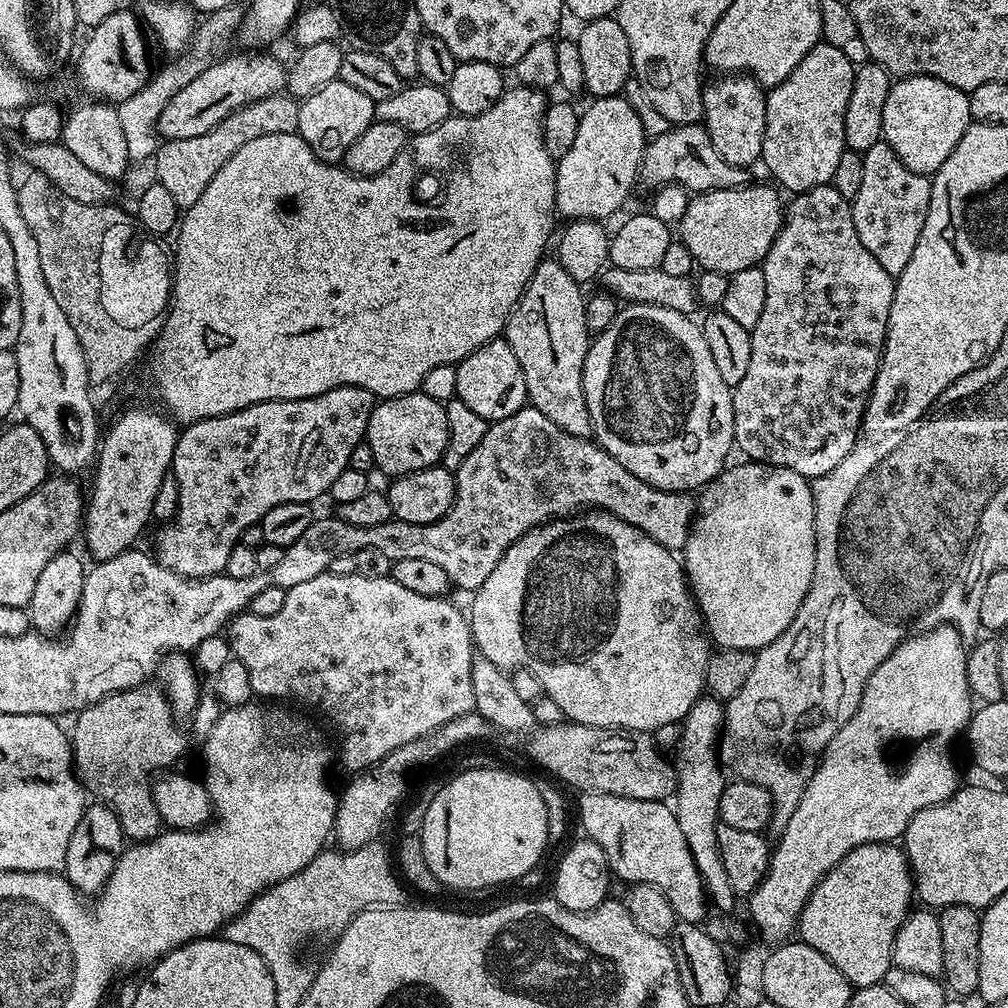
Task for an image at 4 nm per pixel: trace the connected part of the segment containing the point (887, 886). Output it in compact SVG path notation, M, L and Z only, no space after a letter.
M892 842L863 844L850 850L850 854L846 854L846 858L842 858L842 862L838 862L838 866L826 873L822 882L818 882L818 886L814 886L800 915L798 936L803 943L814 946L814 950L818 950L822 958L838 966L838 970L848 979L849 984L856 988L865 988L881 983L886 970L894 967L894 938L913 904L914 881L903 847Z

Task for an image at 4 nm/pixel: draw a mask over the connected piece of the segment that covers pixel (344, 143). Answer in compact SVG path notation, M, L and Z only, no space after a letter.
M335 80L330 86L322 86L314 94L303 97L299 101L297 132L302 139L314 150L314 154L327 164L343 161L344 151L370 126L376 119L376 101L366 98L362 90L354 86L346 86L346 82Z

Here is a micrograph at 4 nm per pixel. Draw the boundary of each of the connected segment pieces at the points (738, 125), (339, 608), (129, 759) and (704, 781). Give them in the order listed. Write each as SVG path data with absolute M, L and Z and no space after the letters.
M724 74L719 78L712 78L716 80L707 81L704 84L704 119L702 121L705 128L707 128L710 134L710 142L714 142L714 150L718 150L718 154L722 154L722 158L726 158L726 162L730 162L734 166L739 168L751 169L752 163L759 161L762 157L762 142L764 141L764 135L766 134L766 92L761 85L757 84L751 76L747 74Z
M326 571L320 576L310 578L310 582L301 582L298 586L289 588L286 591L286 602L282 602L282 610L278 610L278 614L270 614L270 618L262 618L262 614L254 614L252 611L242 612L240 615L232 619L231 624L226 629L226 639L231 655L242 662L242 666L246 666L246 674L250 674L250 686L253 693L257 697L263 698L268 702L288 702L284 700L297 700L300 704L309 704L312 708L317 708L322 715L328 716L328 720L334 727L340 731L340 752L338 748L338 760L341 760L346 767L349 768L349 773L355 774L363 772L365 768L370 768L372 765L377 764L382 758L386 758L386 754L390 754L394 750L398 750L402 746L406 746L410 742L414 742L418 738L428 736L431 732L436 732L439 728L445 728L447 724L451 724L454 720L459 720L460 717L469 715L475 709L476 703L474 702L474 685L471 684L470 678L472 677L472 662L474 659L474 645L472 642L472 625L469 617L464 616L451 604L451 599L442 596L427 596L426 594L414 594L410 590L406 590L406 586L398 586L398 582L394 582L391 576L386 578L362 578L355 574L351 576L343 576L342 574L334 574L333 572Z
M141 686L115 692L104 696L88 708L75 713L76 720L70 727L70 743L74 753L74 771L81 784L89 793L92 792L97 801L103 802L114 810L118 822L122 826L125 837L132 842L153 840L160 835L162 825L158 806L154 806L152 785L157 770L168 770L172 764L188 748L188 740L179 728L168 697L159 687Z
M711 694L701 695L699 700L690 706L680 724L680 741L674 749L674 767L676 769L676 790L674 793L674 811L678 818L678 826L682 835L686 837L686 846L690 846L690 854L694 858L694 864L698 866L698 872L704 882L704 890L708 893L708 899L713 909L728 914L732 907L738 903L738 897L734 886L730 886L730 878L726 875L726 866L722 866L722 854L718 850L718 826L720 815L718 814L718 802L722 802L722 790L726 783L726 772L720 762L720 737L724 732L725 705Z

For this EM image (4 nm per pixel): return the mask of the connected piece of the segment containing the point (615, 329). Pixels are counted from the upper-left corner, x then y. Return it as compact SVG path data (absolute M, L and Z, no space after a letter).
M629 303L589 343L584 363L584 393L596 443L630 474L664 492L703 489L724 471L724 459L734 448L732 389L722 382L722 374L714 366L703 327L692 320L691 315L666 306Z

